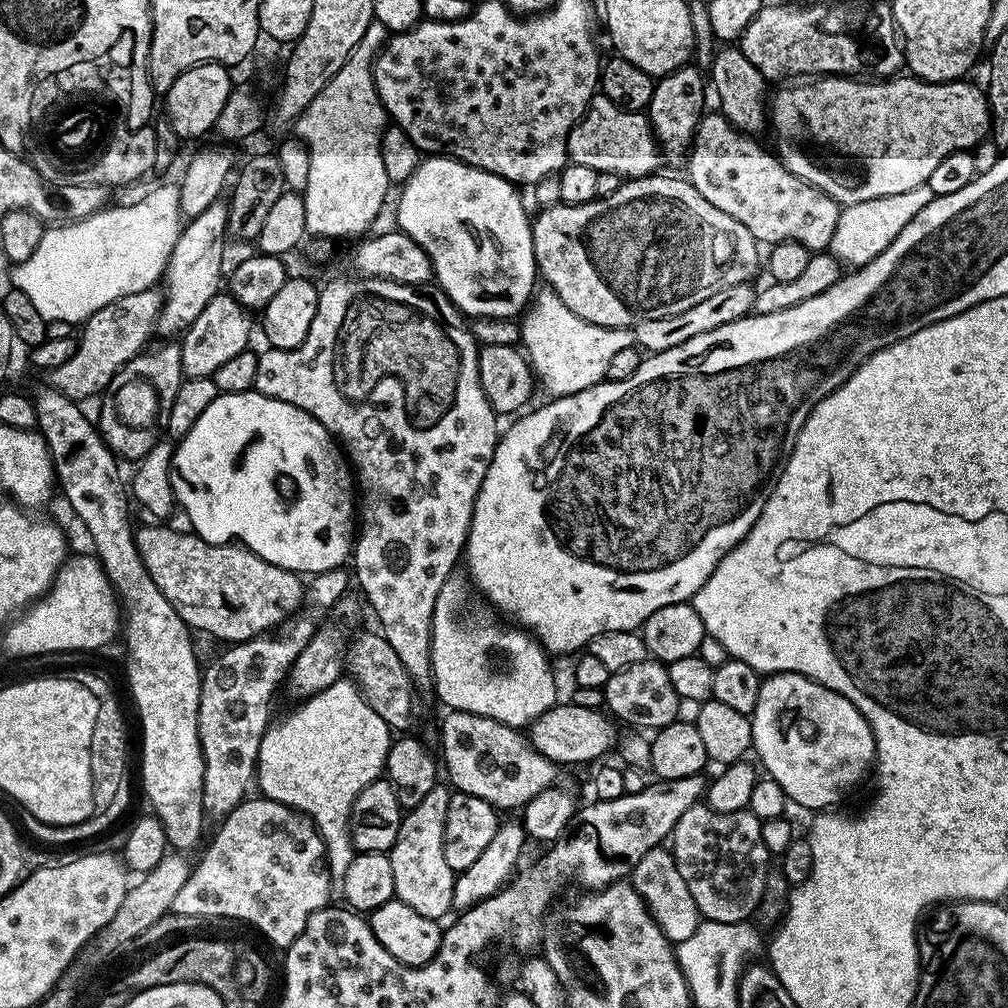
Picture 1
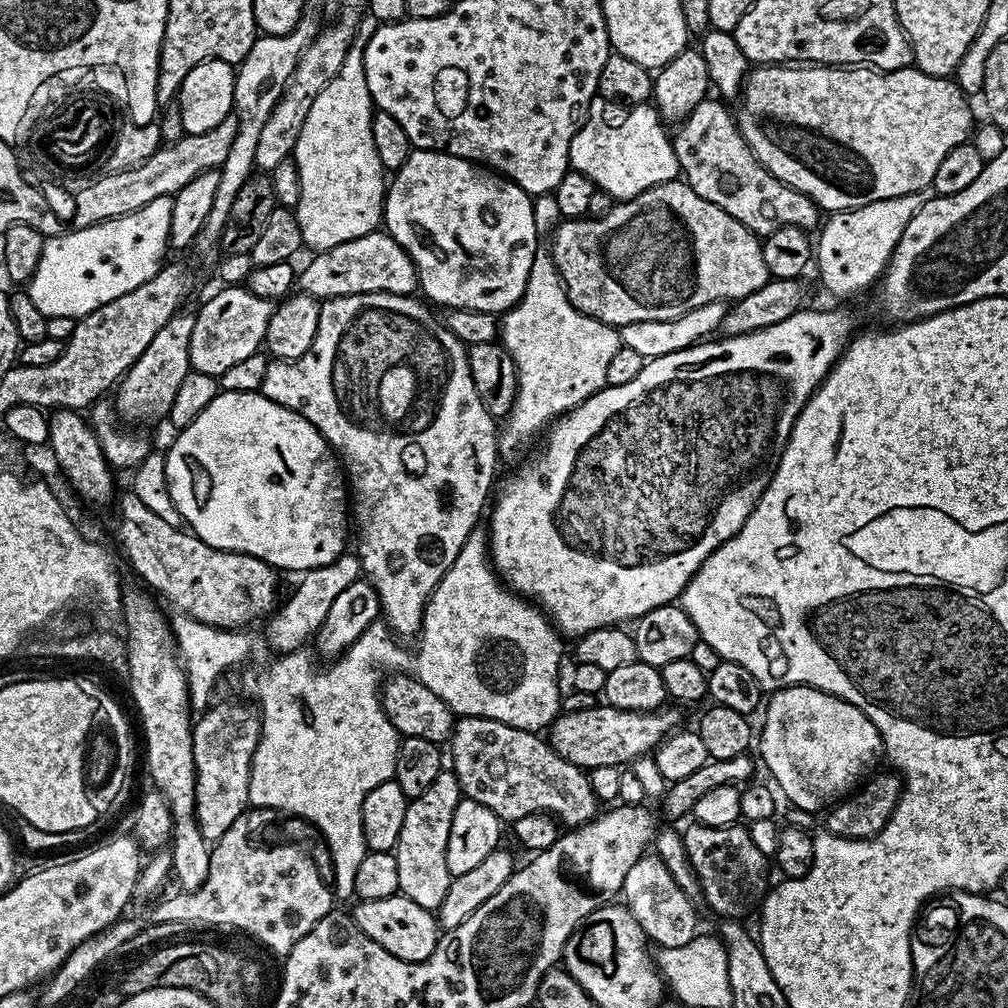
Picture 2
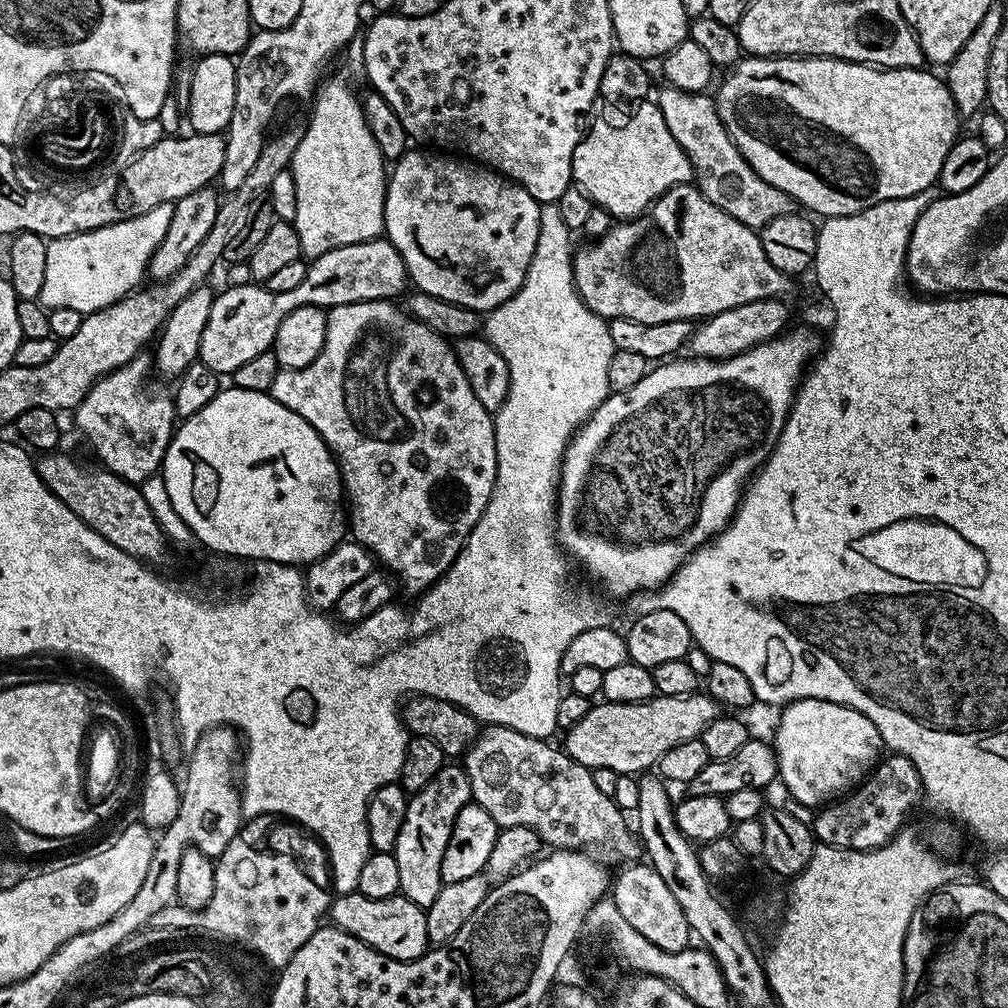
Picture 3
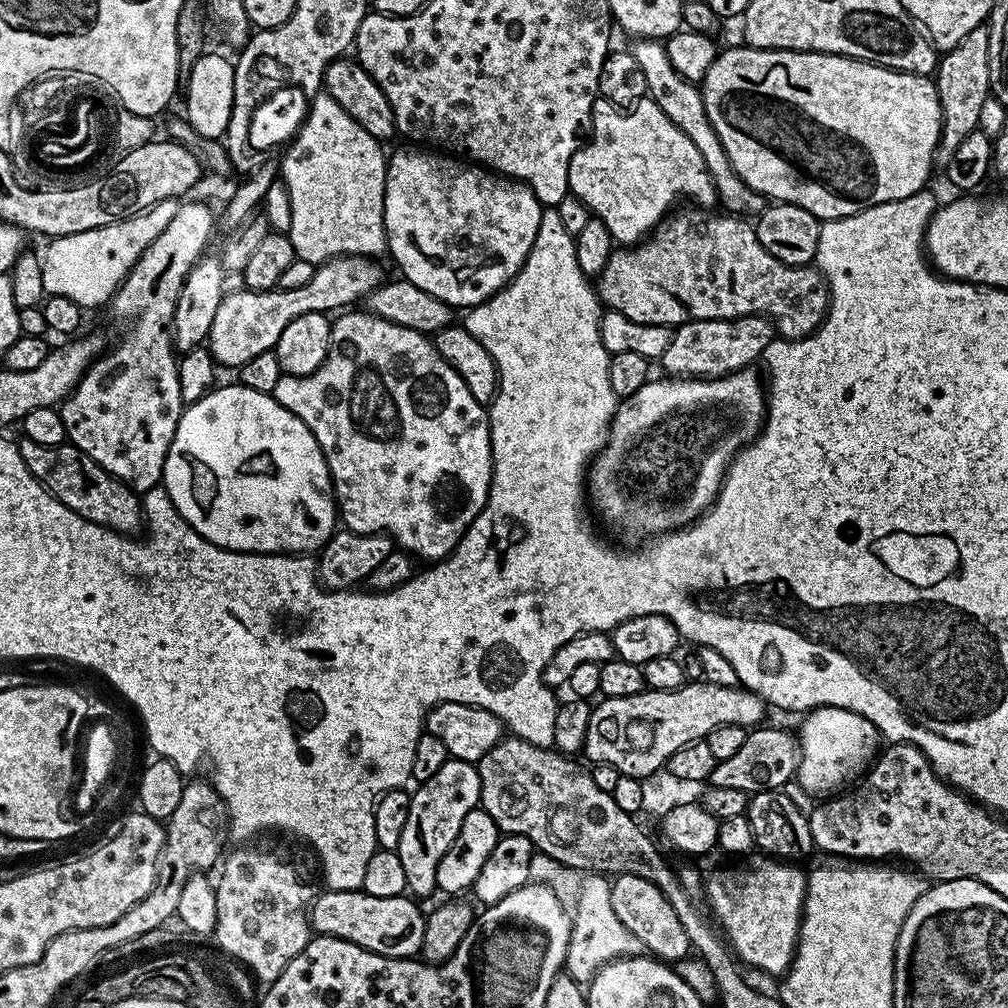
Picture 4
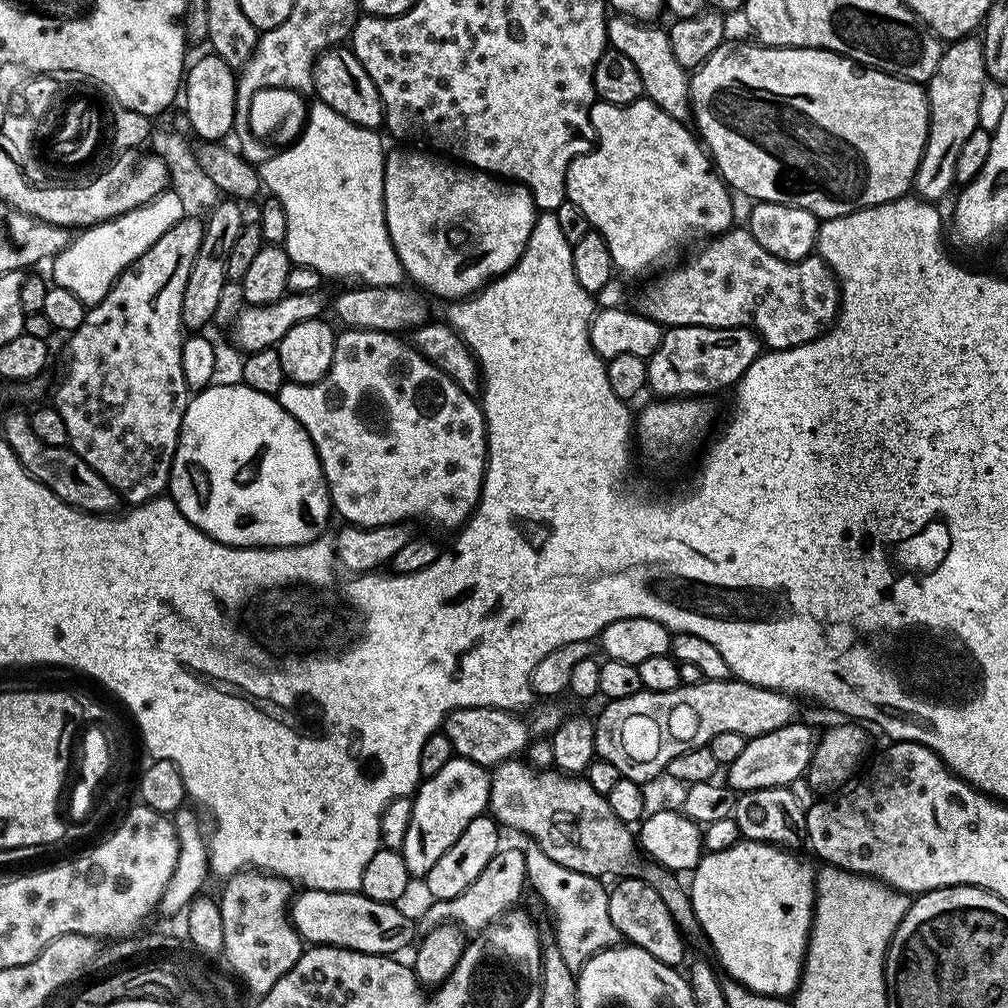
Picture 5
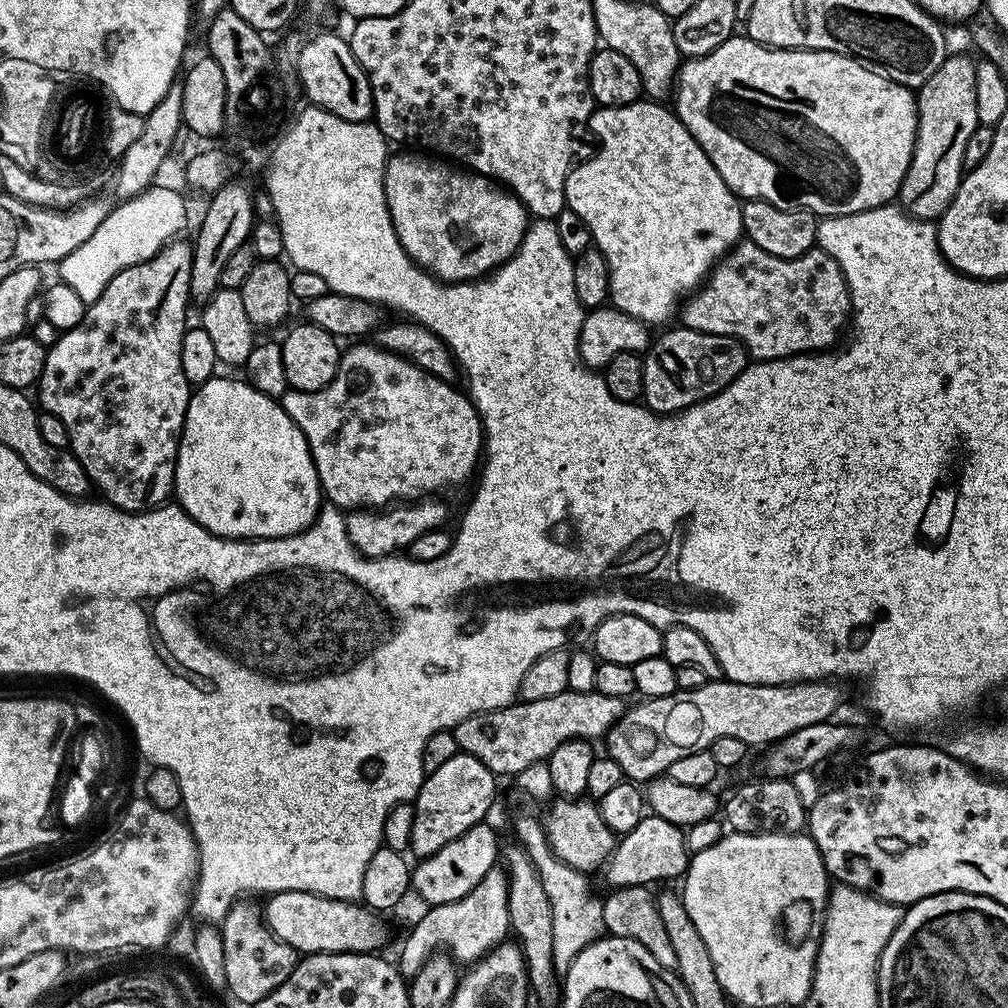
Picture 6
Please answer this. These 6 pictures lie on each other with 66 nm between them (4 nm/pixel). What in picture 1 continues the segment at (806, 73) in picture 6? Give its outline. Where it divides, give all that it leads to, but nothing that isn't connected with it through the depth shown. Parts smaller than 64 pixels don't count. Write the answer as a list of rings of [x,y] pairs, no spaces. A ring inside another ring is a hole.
[[[900,74],[895,78],[849,78],[848,76],[826,76],[813,79],[811,82],[796,82],[793,88],[780,92],[770,100],[770,132],[776,139],[775,155],[798,178],[818,186],[830,198],[834,198],[841,206],[854,202],[870,202],[870,198],[886,198],[886,194],[902,194],[902,190],[914,190],[918,186],[928,183],[930,173],[936,169],[938,162],[946,158],[951,152],[971,150],[985,139],[990,132],[990,113],[988,111],[988,97],[967,79],[952,80],[949,84],[931,84],[925,80],[918,80],[911,74]]]

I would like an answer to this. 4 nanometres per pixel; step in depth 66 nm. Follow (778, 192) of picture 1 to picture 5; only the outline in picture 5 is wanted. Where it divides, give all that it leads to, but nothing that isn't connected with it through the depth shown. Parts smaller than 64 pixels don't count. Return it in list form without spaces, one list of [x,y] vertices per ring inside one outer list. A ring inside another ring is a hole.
[[[612,14],[608,18],[608,44],[616,48],[638,69],[642,77],[644,96],[653,100],[670,118],[681,122],[687,121],[690,116],[690,97],[688,86],[690,83],[689,73],[674,58],[674,50],[670,50],[670,38],[667,31],[652,22],[633,20],[623,14]]]

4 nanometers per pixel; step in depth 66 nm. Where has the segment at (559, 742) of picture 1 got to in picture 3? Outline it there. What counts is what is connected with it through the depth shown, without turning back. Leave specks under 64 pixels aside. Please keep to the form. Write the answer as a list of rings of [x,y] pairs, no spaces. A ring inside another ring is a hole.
[[[659,694],[651,700],[638,702],[607,702],[593,703],[592,709],[573,728],[567,729],[568,736],[562,743],[563,751],[568,753],[574,762],[578,762],[587,768],[605,768],[614,770],[618,774],[644,774],[651,766],[659,765],[662,754],[674,746],[678,746],[687,740],[695,740],[700,733],[706,730],[710,722],[714,722],[716,716],[721,715],[722,708],[711,696],[707,694],[693,694],[690,696],[661,696]]]

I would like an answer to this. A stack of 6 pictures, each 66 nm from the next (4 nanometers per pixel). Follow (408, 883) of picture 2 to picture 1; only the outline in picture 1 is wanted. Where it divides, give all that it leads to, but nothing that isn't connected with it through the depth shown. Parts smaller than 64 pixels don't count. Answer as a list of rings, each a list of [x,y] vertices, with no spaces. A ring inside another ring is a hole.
[[[438,782],[434,790],[430,790],[422,802],[418,802],[418,806],[407,809],[403,813],[398,838],[390,853],[394,866],[395,899],[410,906],[410,910],[418,910],[418,914],[437,922],[443,921],[443,916],[453,911],[452,895],[456,876],[446,862],[444,853],[446,810],[450,806],[451,797],[452,792]]]

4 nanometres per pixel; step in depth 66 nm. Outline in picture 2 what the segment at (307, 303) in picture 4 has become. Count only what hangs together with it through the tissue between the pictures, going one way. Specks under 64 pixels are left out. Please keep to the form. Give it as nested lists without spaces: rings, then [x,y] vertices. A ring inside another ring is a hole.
[[[384,230],[371,232],[362,238],[341,240],[338,246],[316,252],[313,257],[301,272],[299,269],[298,288],[303,295],[315,296],[321,302],[371,292],[410,296],[418,288],[414,262],[408,257],[408,252],[402,250],[400,243]],[[224,286],[195,313],[194,334],[190,334],[190,362],[193,372],[219,377],[230,366],[261,351],[272,317],[273,301],[249,292],[244,286]]]

